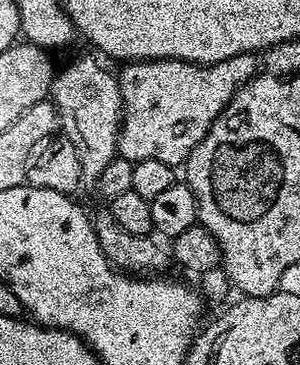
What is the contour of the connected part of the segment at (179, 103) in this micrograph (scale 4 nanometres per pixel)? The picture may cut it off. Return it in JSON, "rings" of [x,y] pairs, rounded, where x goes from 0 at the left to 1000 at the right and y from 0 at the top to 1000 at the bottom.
{"rings":[[[837,145],[760,156],[730,173],[630,173],[597,162],[463,162],[417,175],[387,214],[407,268],[407,342],[393,362],[393,425],[437,447],[547,441],[590,460],[617,449],[633,411],[693,364],[707,332],[793,241],[867,192],[863,153]]]}

